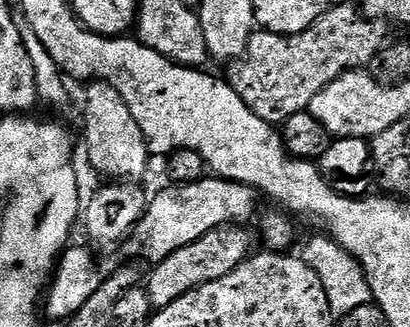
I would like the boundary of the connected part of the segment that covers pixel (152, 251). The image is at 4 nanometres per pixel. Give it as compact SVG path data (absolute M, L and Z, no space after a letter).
M205 177L201 182L187 186L171 186L171 191L166 191L158 200L151 202L146 208L142 222L136 228L136 240L138 247L151 259L151 264L157 265L172 253L176 253L182 247L189 247L200 237L230 225L246 225L246 222L254 215L255 188L245 183L231 183L229 179L221 177Z

